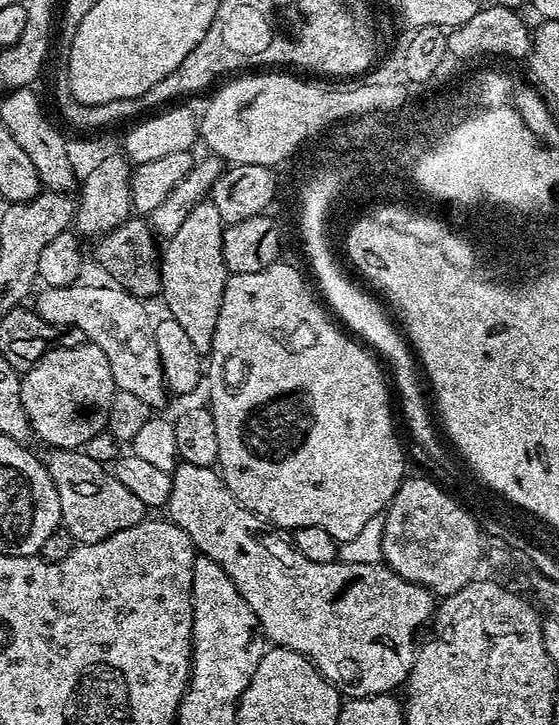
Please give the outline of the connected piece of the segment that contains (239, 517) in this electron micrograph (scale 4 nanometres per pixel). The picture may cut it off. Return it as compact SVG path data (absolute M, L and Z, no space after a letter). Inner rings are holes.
M183 462L177 464L172 473L172 493L166 512L172 523L186 530L199 555L218 562L218 566L230 574L230 582L234 582L238 594L246 598L246 606L254 610L260 623L260 632L269 645L294 650L305 656L348 698L383 696L395 693L399 684L400 687L407 685L408 675L412 673L412 664L416 660L412 631L427 620L429 623L434 612L434 596L427 588L402 578L383 562L310 562L310 558L298 551L291 539L283 540L275 536L280 534L274 531L273 525L236 501L216 468Z

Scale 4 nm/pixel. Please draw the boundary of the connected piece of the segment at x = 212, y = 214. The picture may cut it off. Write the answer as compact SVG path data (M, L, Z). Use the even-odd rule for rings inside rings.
M206 198L198 206L190 210L186 222L182 222L178 234L174 234L167 241L168 246L163 247L162 261L160 263L160 287L162 289L162 301L168 307L167 315L178 322L194 342L194 350L201 354L208 354L212 351L214 334L218 326L218 318L222 310L224 291L228 285L229 271L224 261L224 229L226 225L222 214L218 214L218 206L212 204L211 199Z

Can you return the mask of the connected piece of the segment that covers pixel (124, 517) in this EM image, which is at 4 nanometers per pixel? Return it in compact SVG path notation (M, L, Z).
M48 448L43 453L42 459L48 468L50 478L54 478L58 490L58 502L60 503L61 525L76 540L77 544L93 544L110 538L110 534L118 534L118 530L126 530L146 518L146 509L122 482L105 465L94 461L87 456L84 450L73 450L71 448Z

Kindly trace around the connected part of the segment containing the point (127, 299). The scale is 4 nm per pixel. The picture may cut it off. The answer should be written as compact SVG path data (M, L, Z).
M77 282L65 288L45 287L34 304L35 311L50 326L77 328L87 343L96 344L102 354L106 354L110 374L114 374L119 391L134 394L146 402L149 410L160 410L170 399L170 393L164 379L162 358L158 356L158 346L154 342L156 325L144 309L145 301L119 286L107 288L104 284L84 283Z

